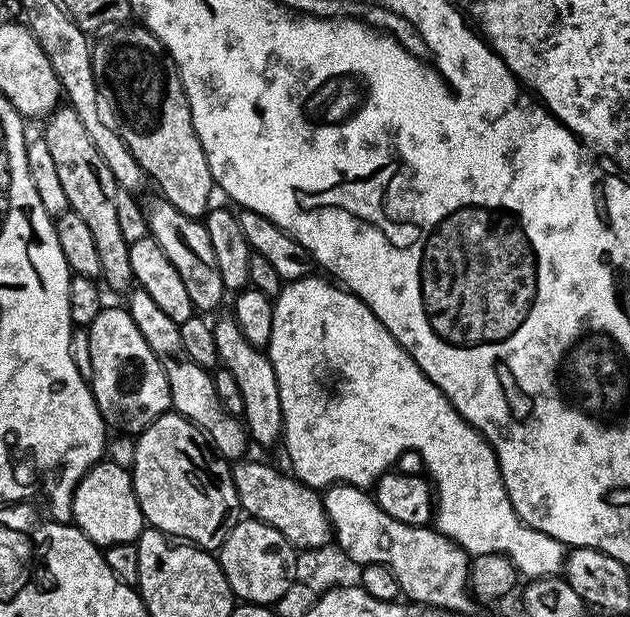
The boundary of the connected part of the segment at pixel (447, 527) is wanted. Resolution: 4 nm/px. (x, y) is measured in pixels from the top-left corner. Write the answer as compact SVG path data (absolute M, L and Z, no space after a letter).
M326 277L318 278L298 278L295 282L284 285L279 294L274 298L273 308L273 332L269 336L269 344L265 347L265 353L273 364L273 372L277 376L277 392L281 392L281 412L283 413L283 436L282 445L287 445L287 458L291 461L290 473L307 486L316 488L326 488L332 485L331 470L375 470L383 472L394 467L399 460L399 454L406 450L416 450L423 458L423 469L429 475L433 483L433 526L440 530L449 540L453 540L466 550L468 555L474 556L485 552L497 552L504 554L511 559L511 565L524 579L549 578L558 575L563 569L565 557L565 547L553 536L549 536L540 530L534 530L524 526L522 520L517 516L509 496L505 492L505 484L501 476L499 461L495 455L495 450L486 438L474 430L466 420L456 412L453 404L445 395L439 391L437 384L433 384L425 376L425 372L416 362L411 359L409 352L403 347L386 328L383 322L373 316L373 312L367 307L356 294L338 285L332 284Z

